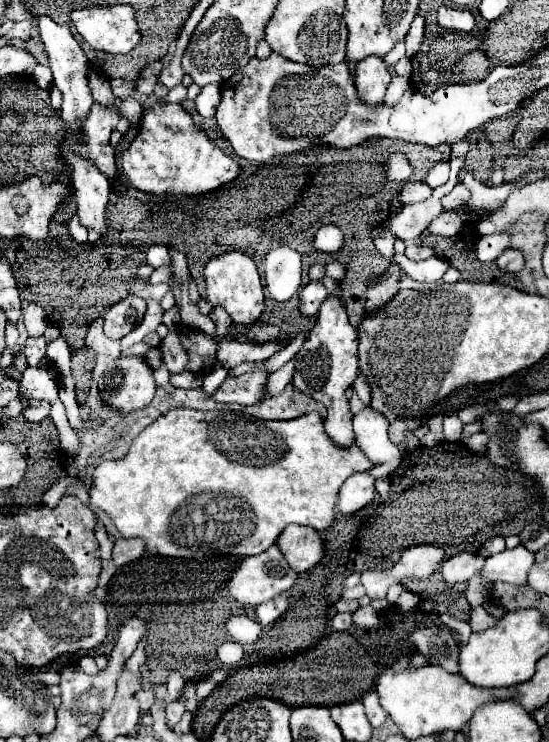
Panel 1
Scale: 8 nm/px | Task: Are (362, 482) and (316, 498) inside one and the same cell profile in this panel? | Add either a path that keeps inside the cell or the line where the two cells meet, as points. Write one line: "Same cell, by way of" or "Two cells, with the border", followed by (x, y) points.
Two cells, with the border (337, 511), (339, 491), (343, 483), (351, 475), (369, 472)

